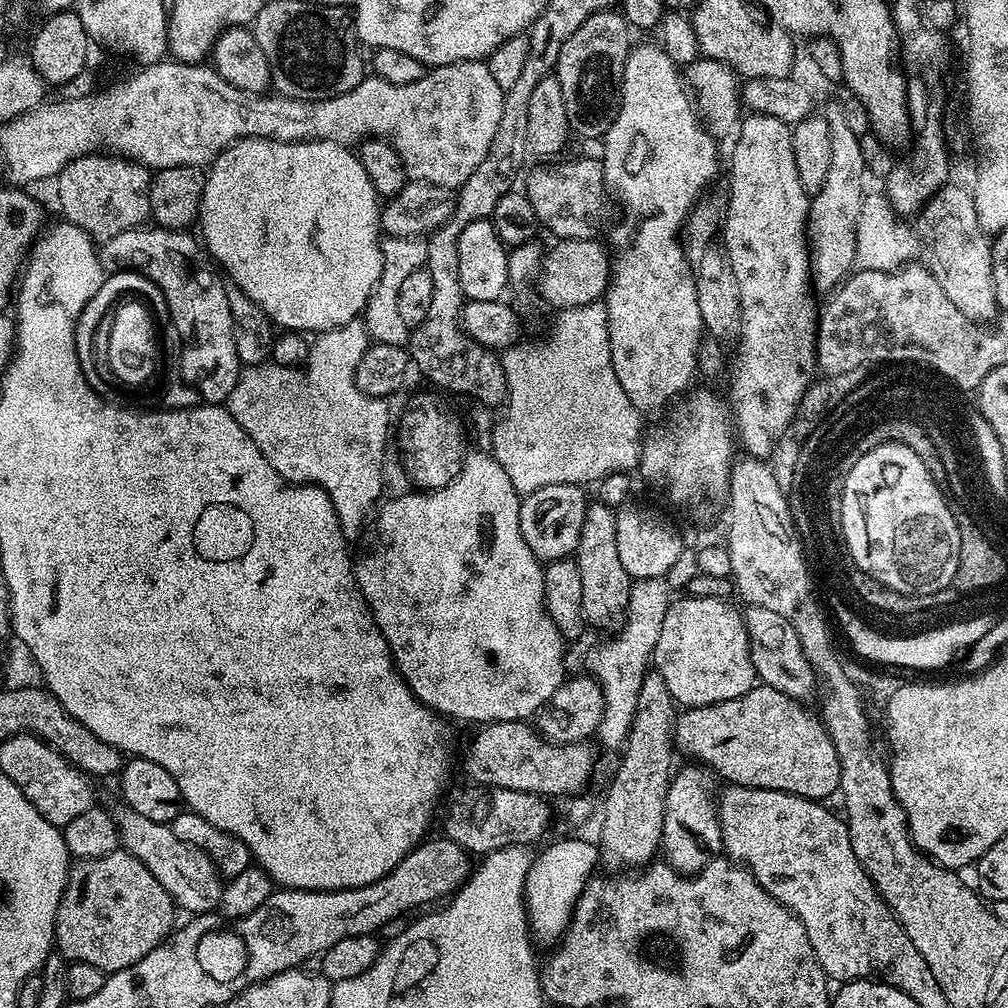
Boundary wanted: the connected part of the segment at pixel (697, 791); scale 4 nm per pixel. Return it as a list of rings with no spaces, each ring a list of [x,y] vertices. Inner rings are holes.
[[[689,763],[680,773],[668,781],[668,793],[664,799],[664,821],[660,846],[666,863],[683,876],[694,876],[709,862],[710,853],[704,844],[722,845],[720,814],[718,811],[718,780],[709,769]],[[713,795],[713,796],[712,796]]]

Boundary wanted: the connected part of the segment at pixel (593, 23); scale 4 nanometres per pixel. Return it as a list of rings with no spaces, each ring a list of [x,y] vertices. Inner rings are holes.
[[[619,11],[594,12],[586,18],[586,22],[582,22],[582,26],[578,26],[578,30],[574,30],[574,34],[570,34],[570,38],[566,38],[564,44],[560,45],[554,74],[558,78],[558,86],[562,86],[562,99],[566,101],[568,130],[573,137],[581,136],[584,140],[599,141],[610,130],[620,109],[624,67],[630,51],[628,32],[630,33],[630,25],[624,21]]]

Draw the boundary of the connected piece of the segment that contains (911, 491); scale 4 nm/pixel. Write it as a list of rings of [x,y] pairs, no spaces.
[[[901,444],[874,446],[874,450],[870,450],[870,454],[862,454],[862,458],[858,458],[858,462],[854,462],[854,468],[850,470],[849,477],[846,478],[844,493],[841,498],[841,530],[845,546],[848,548],[853,562],[861,572],[865,572],[870,579],[876,580],[877,585],[888,587],[904,596],[935,594],[938,590],[946,590],[955,585],[958,574],[960,535],[952,513],[951,503],[946,499],[946,496],[944,498],[943,494],[940,493],[940,488],[936,484],[939,484],[937,477],[932,476],[930,470],[926,470],[922,458],[918,458],[918,454],[914,454],[914,450],[910,450],[910,446],[902,446]]]

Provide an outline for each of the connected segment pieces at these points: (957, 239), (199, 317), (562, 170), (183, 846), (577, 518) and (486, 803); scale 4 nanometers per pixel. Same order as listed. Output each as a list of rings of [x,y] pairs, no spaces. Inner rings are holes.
[[[945,183],[928,196],[915,217],[914,227],[926,249],[926,256],[928,252],[927,267],[934,274],[938,286],[946,290],[946,298],[950,298],[950,302],[954,302],[954,306],[958,306],[958,310],[971,320],[992,322],[997,319],[998,305],[990,236],[978,222],[971,191],[952,183]]]
[[[148,227],[131,228],[103,241],[103,263],[117,264],[117,269],[138,272],[145,281],[156,283],[153,285],[164,295],[166,312],[168,308],[173,326],[188,343],[180,352],[183,379],[200,392],[201,401],[223,405],[242,375],[225,281],[218,275],[201,241],[191,236],[191,231]]]
[[[599,159],[568,160],[553,168],[536,168],[528,176],[526,195],[537,221],[545,224],[556,240],[595,240],[609,223],[610,193],[604,182],[604,166]]]
[[[127,806],[115,809],[114,815],[123,851],[134,854],[134,858],[138,858],[154,878],[158,878],[162,890],[170,894],[177,909],[184,911],[185,908],[188,914],[212,914],[219,909],[225,881],[206,853],[177,838],[171,824],[150,822],[150,818],[142,818],[142,814]]]
[[[579,484],[542,486],[542,490],[527,493],[520,502],[520,529],[526,546],[541,562],[569,559],[582,538],[582,524],[590,503]]]
[[[492,788],[492,796],[487,796],[484,793],[487,791],[472,791],[476,792],[456,792],[452,797],[449,795],[442,808],[443,835],[469,854],[487,854],[515,844],[532,846],[535,840],[547,834],[552,824],[552,808],[548,805],[551,803],[533,792]]]

